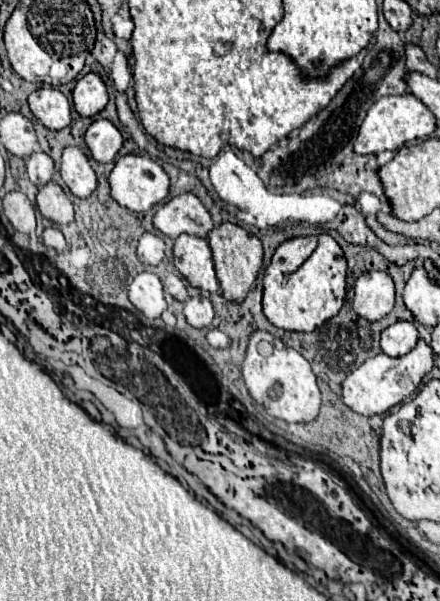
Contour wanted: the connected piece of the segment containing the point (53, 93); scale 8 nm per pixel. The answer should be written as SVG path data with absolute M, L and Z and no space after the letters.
M40 87L28 95L28 107L32 115L50 131L58 131L70 125L70 103L56 87Z

